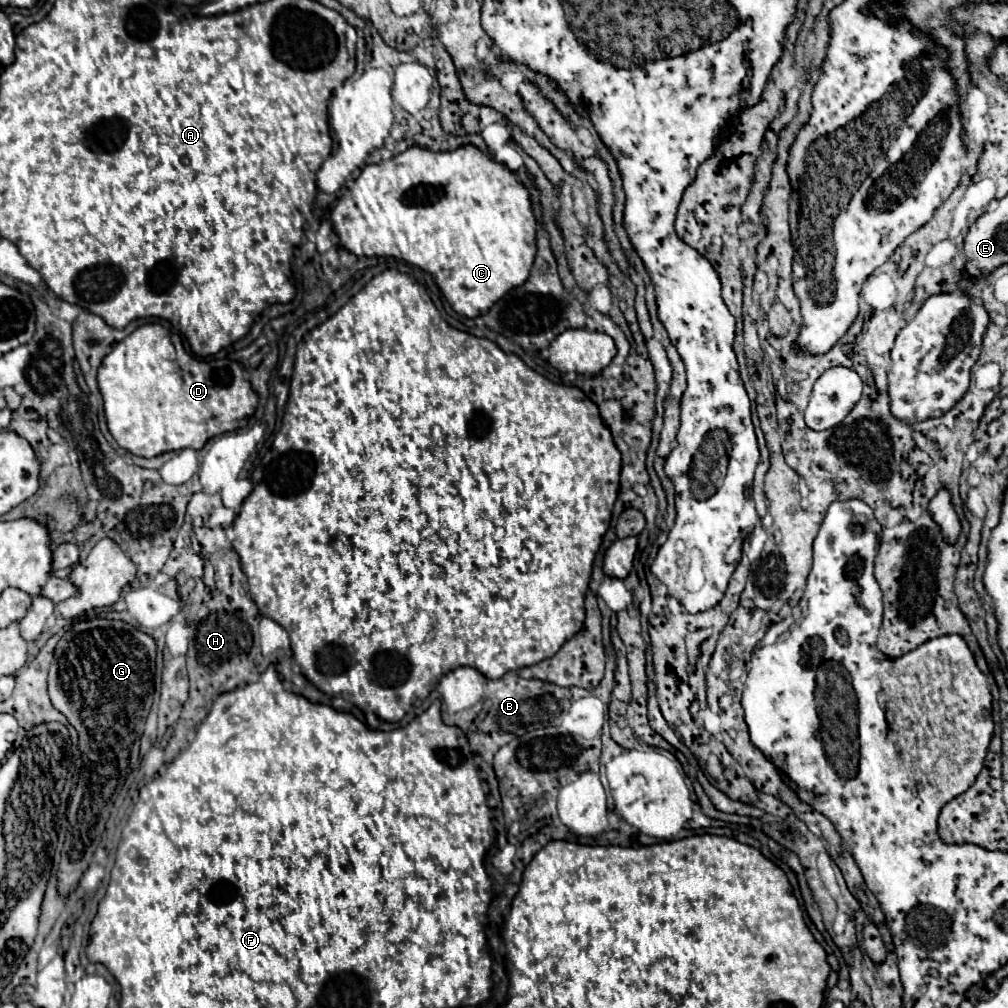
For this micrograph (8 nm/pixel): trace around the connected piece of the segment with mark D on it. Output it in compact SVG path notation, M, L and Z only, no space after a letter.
M159 323L141 325L129 337L125 337L103 359L97 373L97 381L103 395L103 409L109 433L113 435L119 447L137 457L155 457L185 447L201 449L215 435L247 427L249 417L257 409L257 395L251 389L251 383L243 377L243 369L237 361L195 361L185 351L181 337Z

